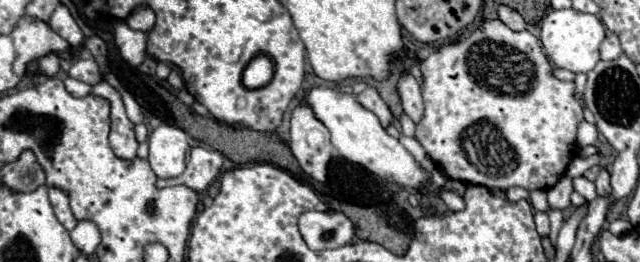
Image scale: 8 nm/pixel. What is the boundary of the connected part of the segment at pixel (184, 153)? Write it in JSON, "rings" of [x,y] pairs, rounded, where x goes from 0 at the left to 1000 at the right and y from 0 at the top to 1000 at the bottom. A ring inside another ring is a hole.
{"rings":[[[255,469],[233,511],[233,626],[248,679],[273,679],[297,603],[295,523],[283,489]]]}

